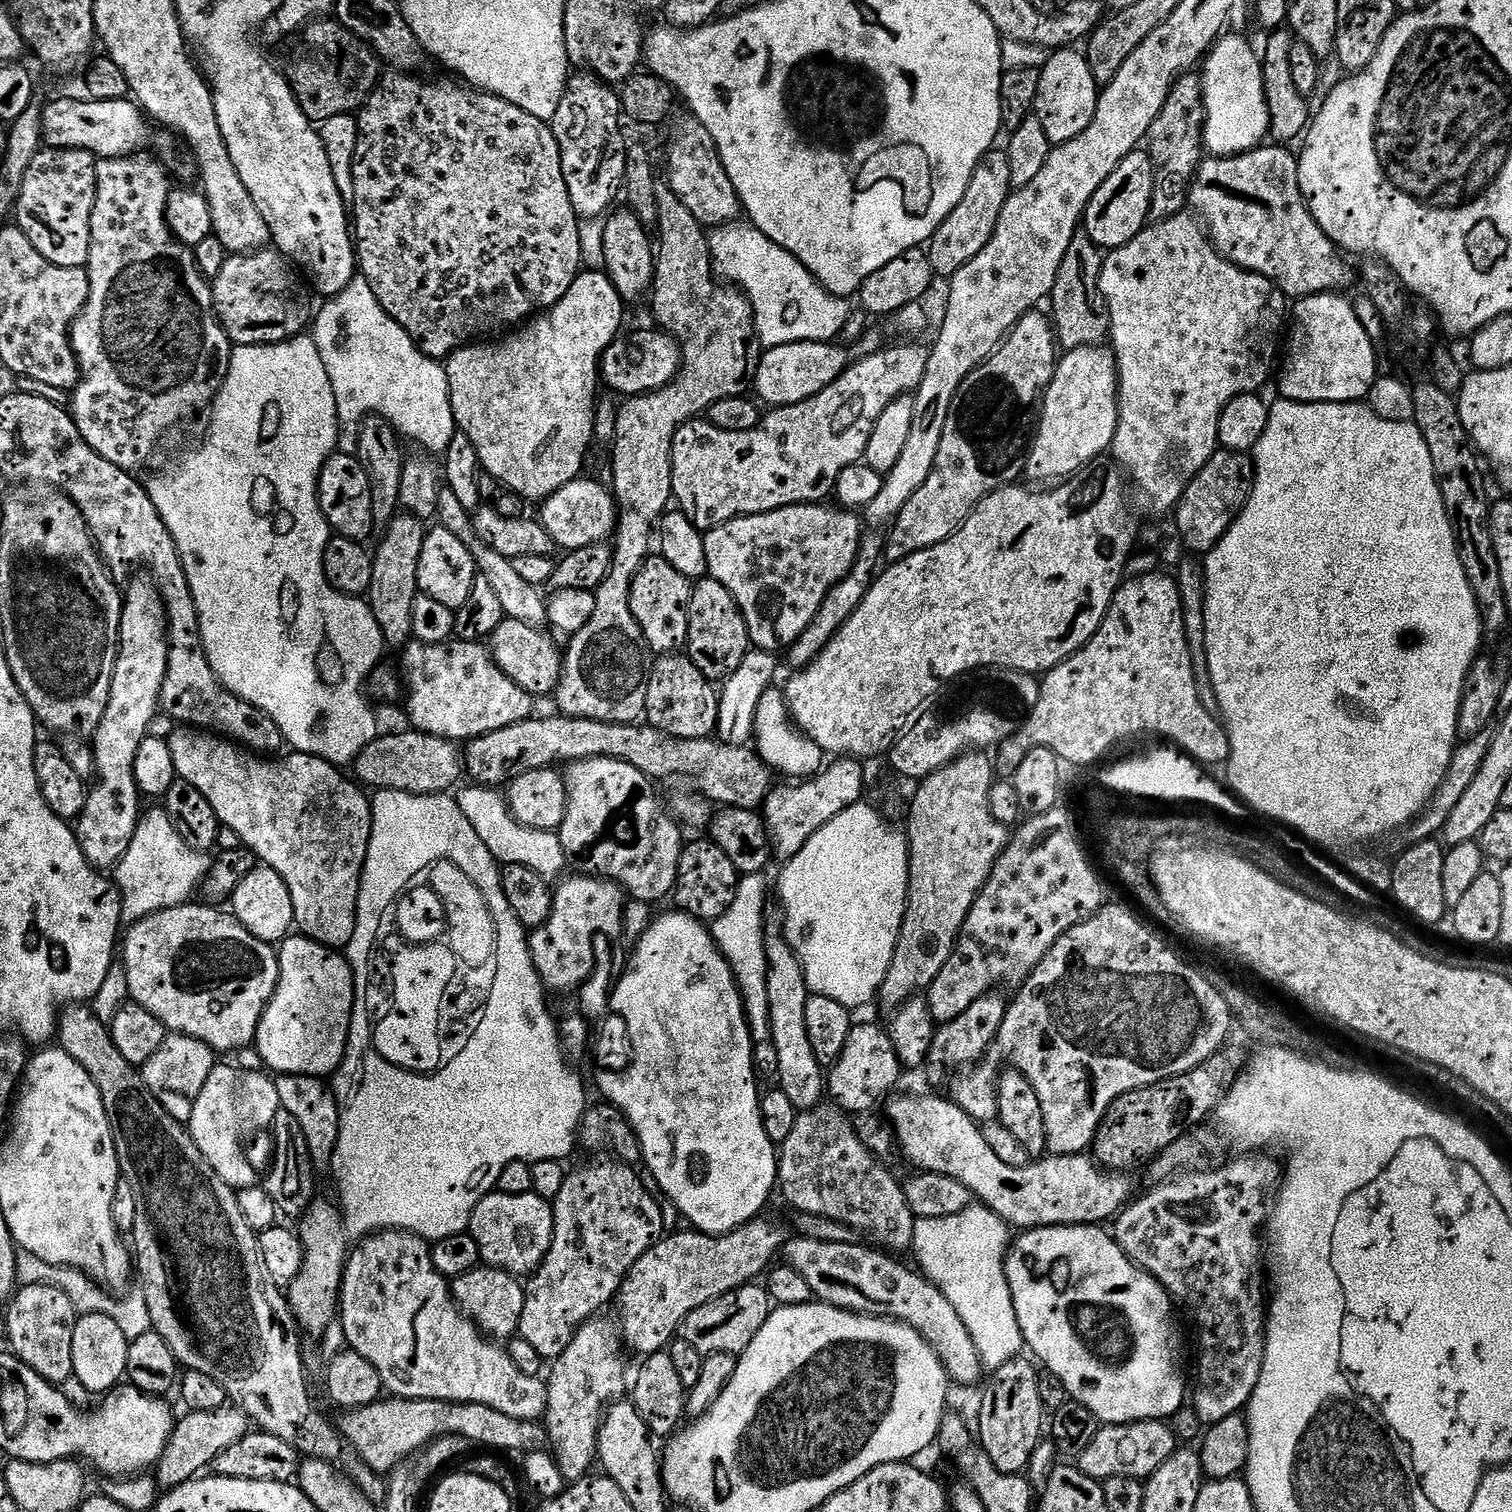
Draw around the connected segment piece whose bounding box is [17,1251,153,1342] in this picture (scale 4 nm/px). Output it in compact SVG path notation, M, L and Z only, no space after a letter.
M19 1251L17 1263L17 1283L26 1288L35 1288L40 1284L46 1284L52 1288L58 1288L66 1292L74 1302L79 1302L82 1306L92 1306L95 1313L106 1316L113 1322L115 1329L123 1334L128 1341L137 1340L143 1334L153 1331L152 1319L150 1318L150 1308L146 1303L146 1296L143 1289L132 1288L121 1299L122 1302L115 1300L111 1295L104 1293L97 1285L92 1286L91 1279L75 1268L67 1268L64 1265L50 1264L40 1258L35 1258L28 1251Z

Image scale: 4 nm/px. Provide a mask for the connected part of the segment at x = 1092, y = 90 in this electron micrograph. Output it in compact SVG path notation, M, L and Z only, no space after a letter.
M1056 50L1039 69L1040 81L1037 84L1034 103L1034 119L1044 127L1049 145L1064 146L1069 140L1084 132L1094 118L1098 103L1098 85L1092 65L1076 50Z

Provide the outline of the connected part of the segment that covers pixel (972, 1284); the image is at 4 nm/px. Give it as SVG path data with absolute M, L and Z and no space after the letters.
M973 1204L964 1211L943 1219L941 1223L942 1236L951 1254L960 1262L969 1266L956 1266L953 1258L948 1254L928 1254L924 1258L923 1271L936 1286L948 1290L954 1276L964 1283L966 1289L974 1290L975 1298L983 1306L968 1306L962 1310L967 1332L974 1342L975 1350L979 1354L980 1365L983 1371L995 1374L1008 1361L1017 1359L1024 1350L1021 1328L1017 1324L1017 1315L1014 1314L1012 1295L1006 1290L1005 1271L990 1263L990 1256L1000 1250L1002 1232L1006 1229L1006 1222L996 1212L989 1210L985 1205Z

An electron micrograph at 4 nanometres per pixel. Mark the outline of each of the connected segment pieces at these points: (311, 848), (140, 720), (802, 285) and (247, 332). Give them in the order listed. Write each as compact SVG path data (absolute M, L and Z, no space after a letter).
M200 730L180 731L184 732L176 732L173 734L172 737L168 736L166 740L169 746L170 754L173 756L173 770L175 772L175 775L179 777L179 779L183 781L183 783L187 785L187 787L193 788L194 790L200 792L202 798L204 798L205 801L208 802L210 806L213 808L213 812L217 816L221 825L223 825L223 827L227 829L227 831L229 828L229 830L232 831L233 834L236 835L242 843L244 843L241 845L243 845L243 847L247 849L247 851L251 852L253 857L255 857L257 861L263 862L269 868L273 868L274 871L277 872L277 874L281 876L281 878L283 878L283 880L286 882L286 886L290 890L290 898L292 899L292 905L294 906L295 927L299 929L299 931L303 933L303 935L312 939L316 943L324 945L324 947L326 948L333 950L347 949L348 943L350 942L350 938L354 934L354 926L356 925L356 907L358 906L358 890L360 889L360 875L364 873L364 863L366 862L366 850L368 849L368 835L370 834L370 830L372 829L372 809L370 807L369 797L367 795L364 797L363 794L355 788L355 786L357 787L357 785L353 783L351 779L349 779L350 781L348 781L347 778L344 777L342 773L340 773L343 771L341 771L341 769L337 767L337 765L331 764L328 760L317 760L311 756L301 755L299 757L300 761L298 761L297 764L275 764L275 762L272 760L264 760L268 758L261 758L259 755L249 754L247 751L245 751L243 747L237 746L235 743L229 742L227 739L221 738L215 734L205 734L203 731Z
M152 610L150 614L154 614L154 616L128 616L123 611L119 613L120 636L126 643L136 644L136 648L119 649L116 672L112 675L112 689L106 706L106 714L99 724L99 730L92 739L96 770L101 782L100 787L94 791L91 789L87 795L79 831L81 834L81 852L84 853L89 867L96 870L99 869L98 867L111 869L125 856L128 849L131 848L132 840L135 838L142 817L142 807L140 808L142 795L134 776L135 760L145 743L143 742L144 735L147 734L148 727L151 726L152 719L156 716L156 708L158 712L161 707L160 691L164 685L168 669L168 613L166 610Z
M752 252L748 256L748 272L744 272L743 295L752 303L756 319L756 336L764 348L792 344L794 341L831 342L848 326L855 303L849 298L837 297L823 288L807 268L796 264L792 252Z
M269 250L232 254L212 284L216 314L233 345L277 344L297 335L304 324L300 280L288 269L289 261Z

